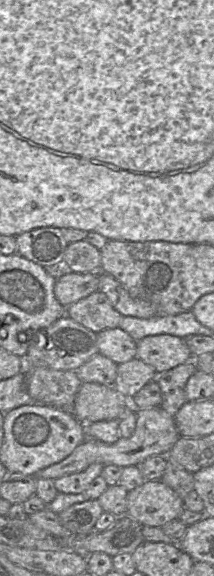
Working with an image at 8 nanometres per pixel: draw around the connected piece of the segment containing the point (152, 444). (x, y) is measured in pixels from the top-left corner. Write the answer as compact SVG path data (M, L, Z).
M161 407L136 410L136 428L129 438L120 437L115 443L108 444L94 438L87 438L62 461L40 470L35 476L55 480L62 476L80 472L92 463L114 464L121 468L136 466L146 458L155 455L166 456L180 435L175 425L175 418Z

